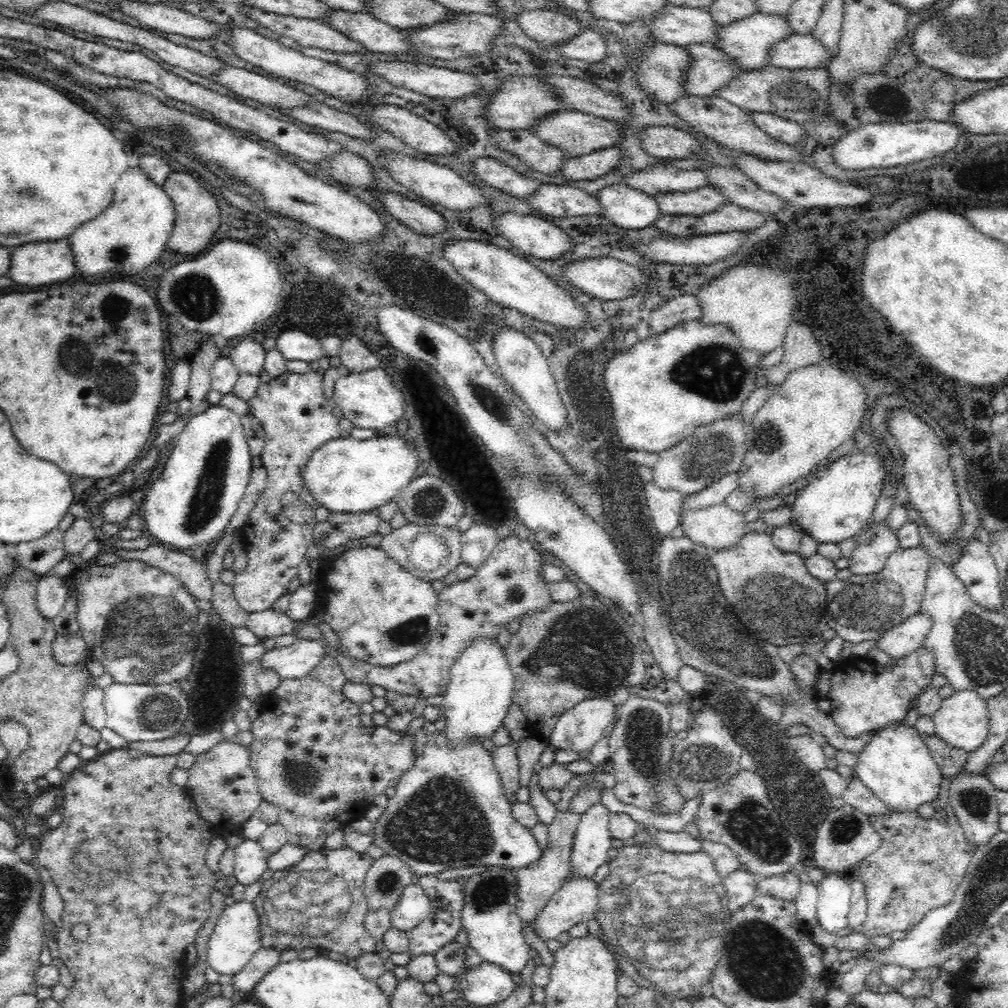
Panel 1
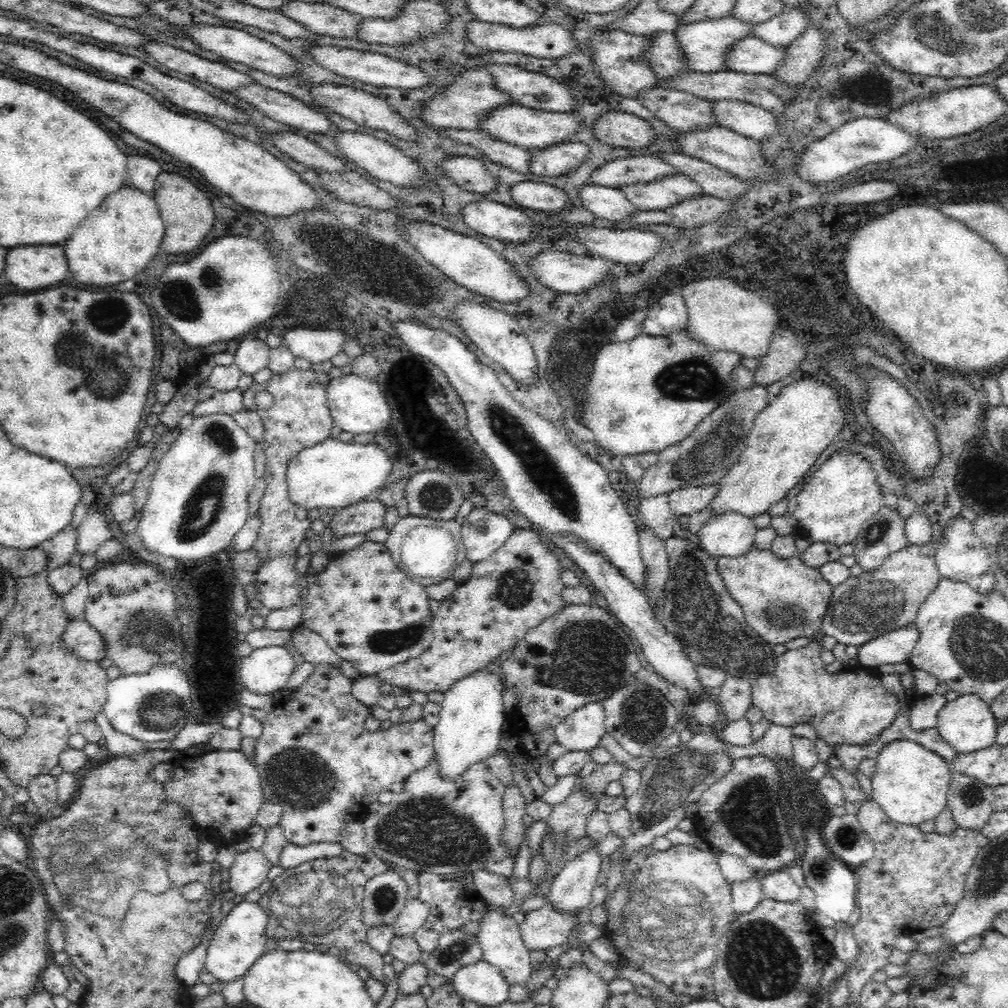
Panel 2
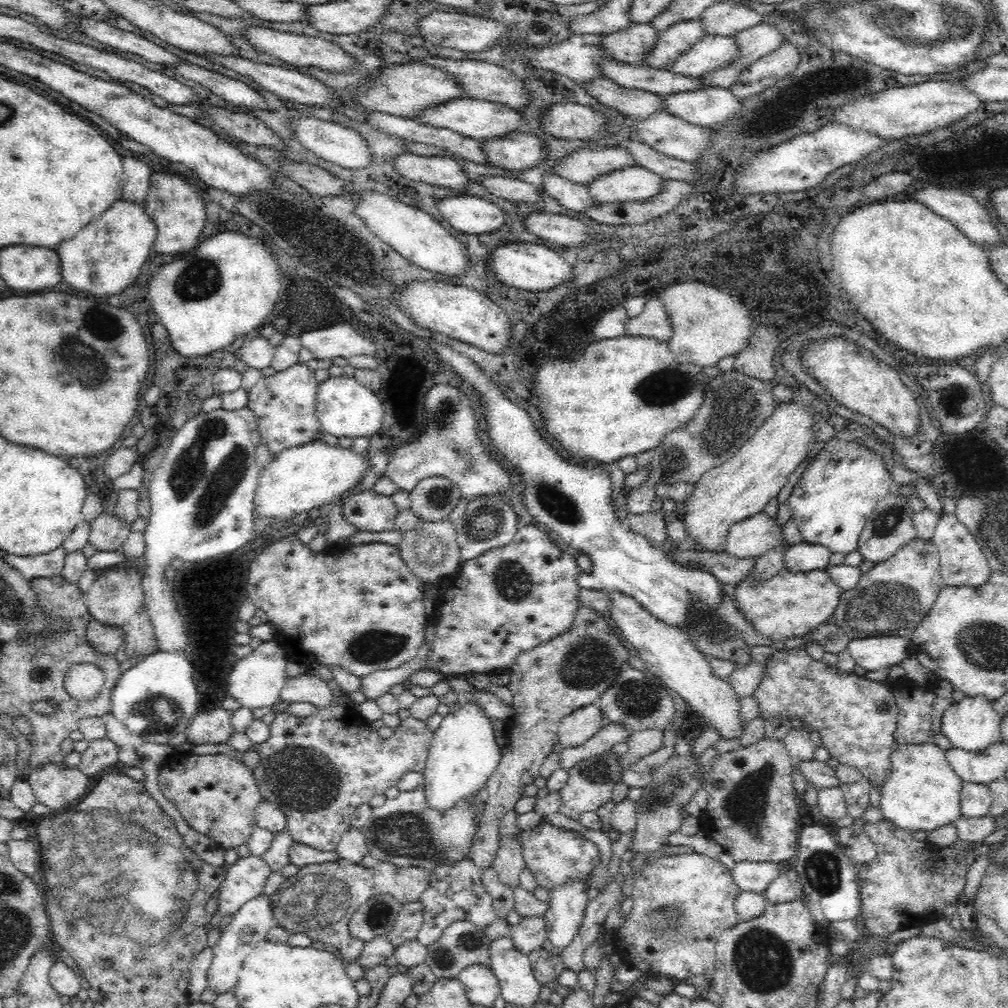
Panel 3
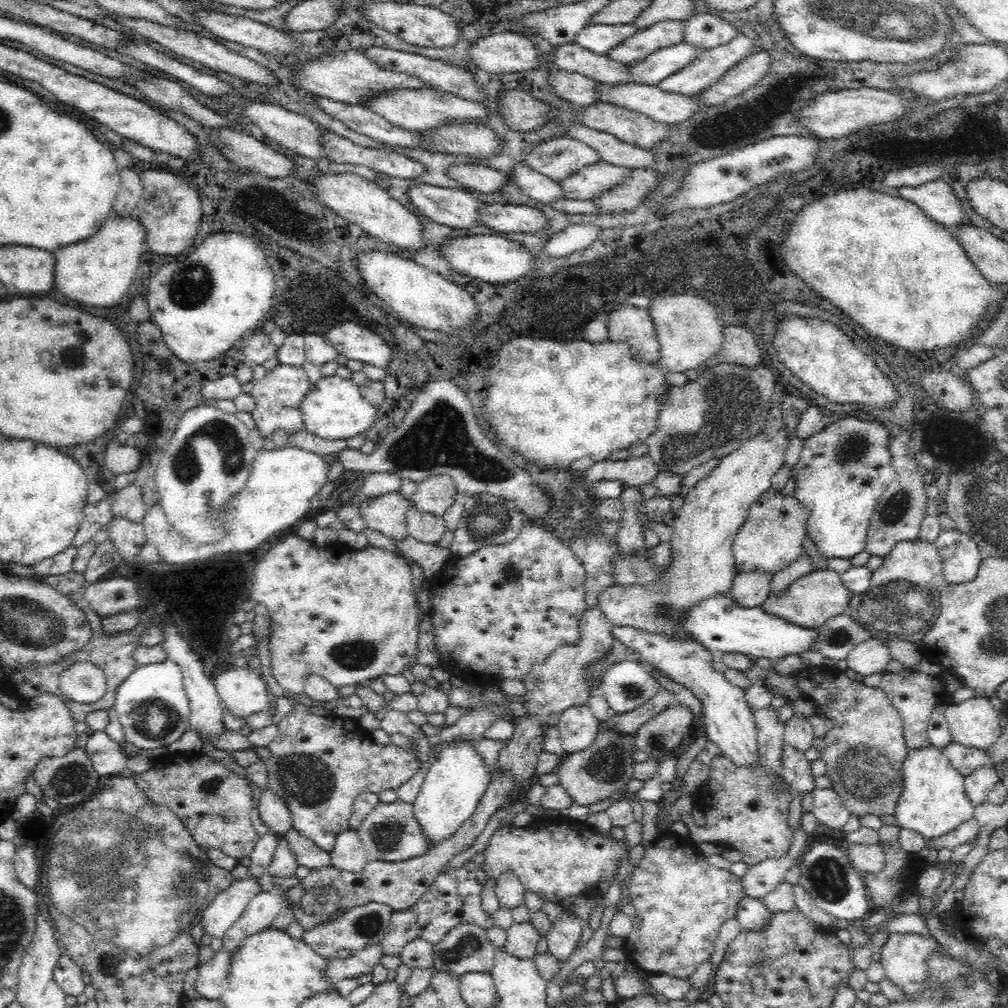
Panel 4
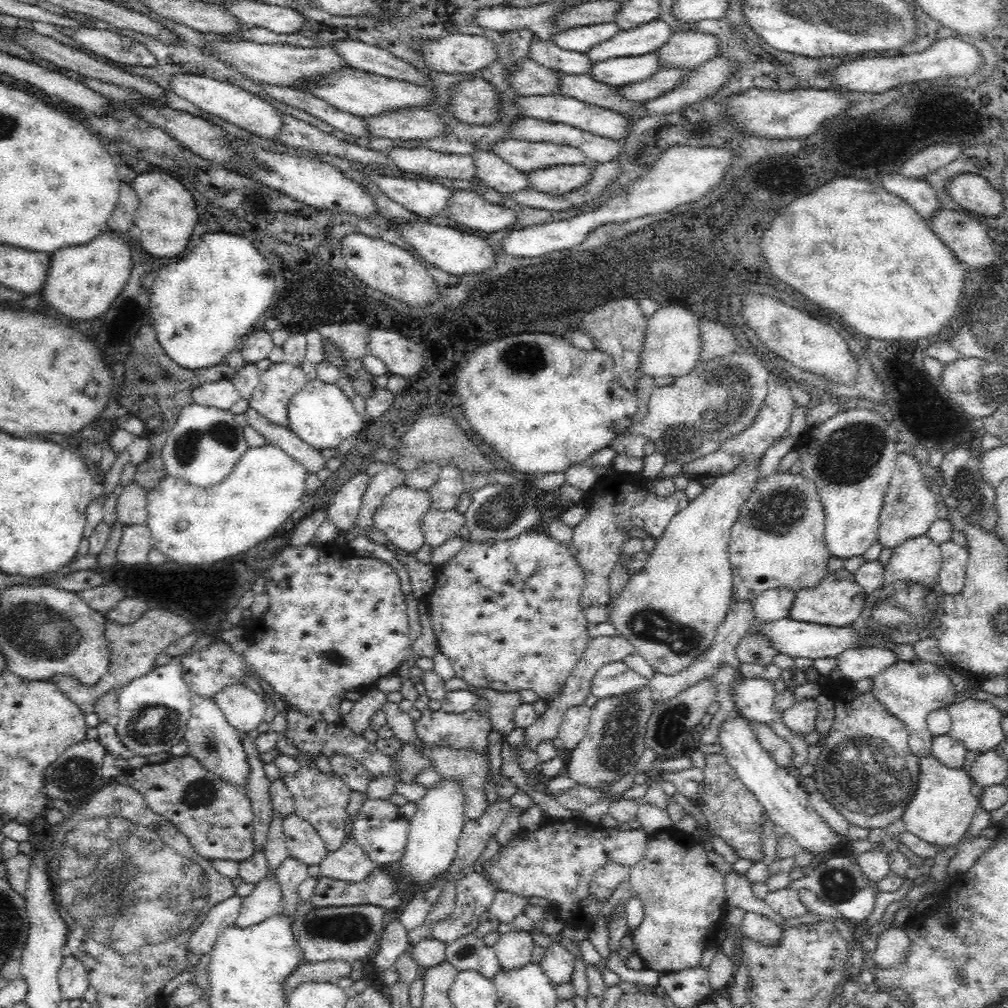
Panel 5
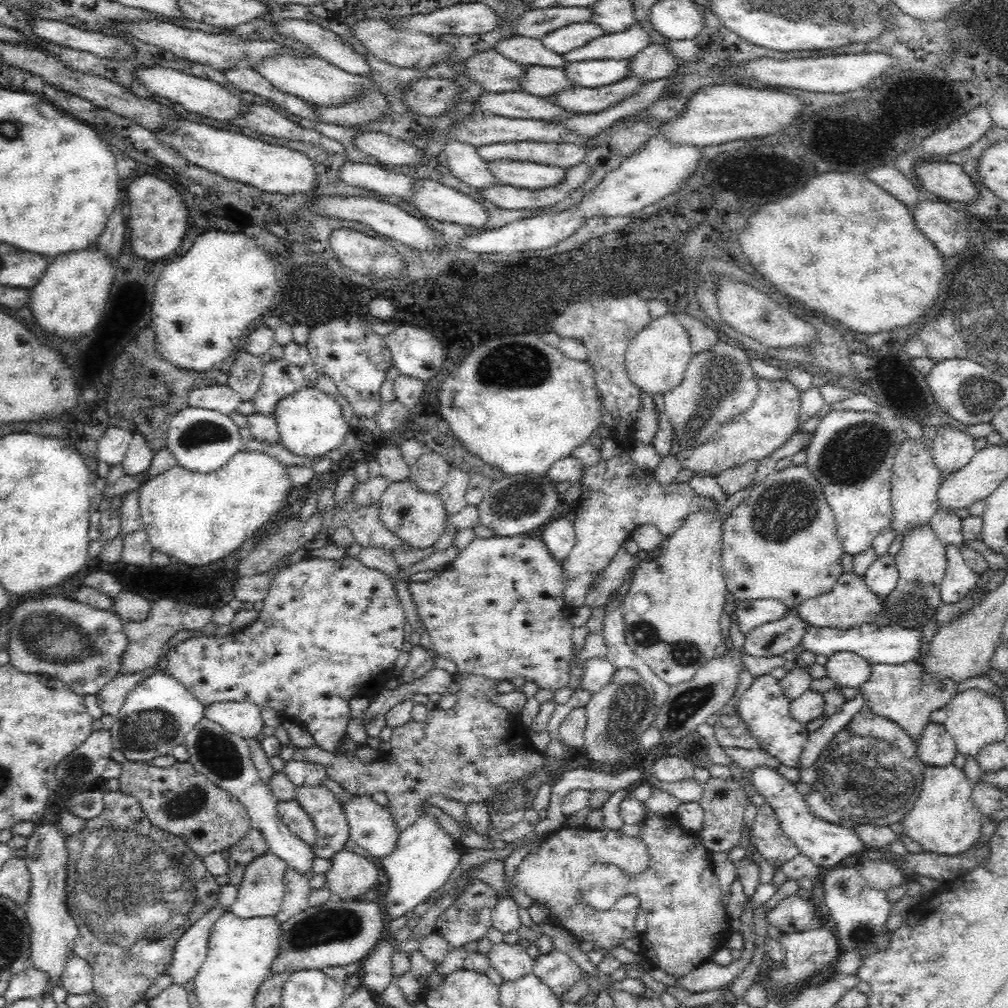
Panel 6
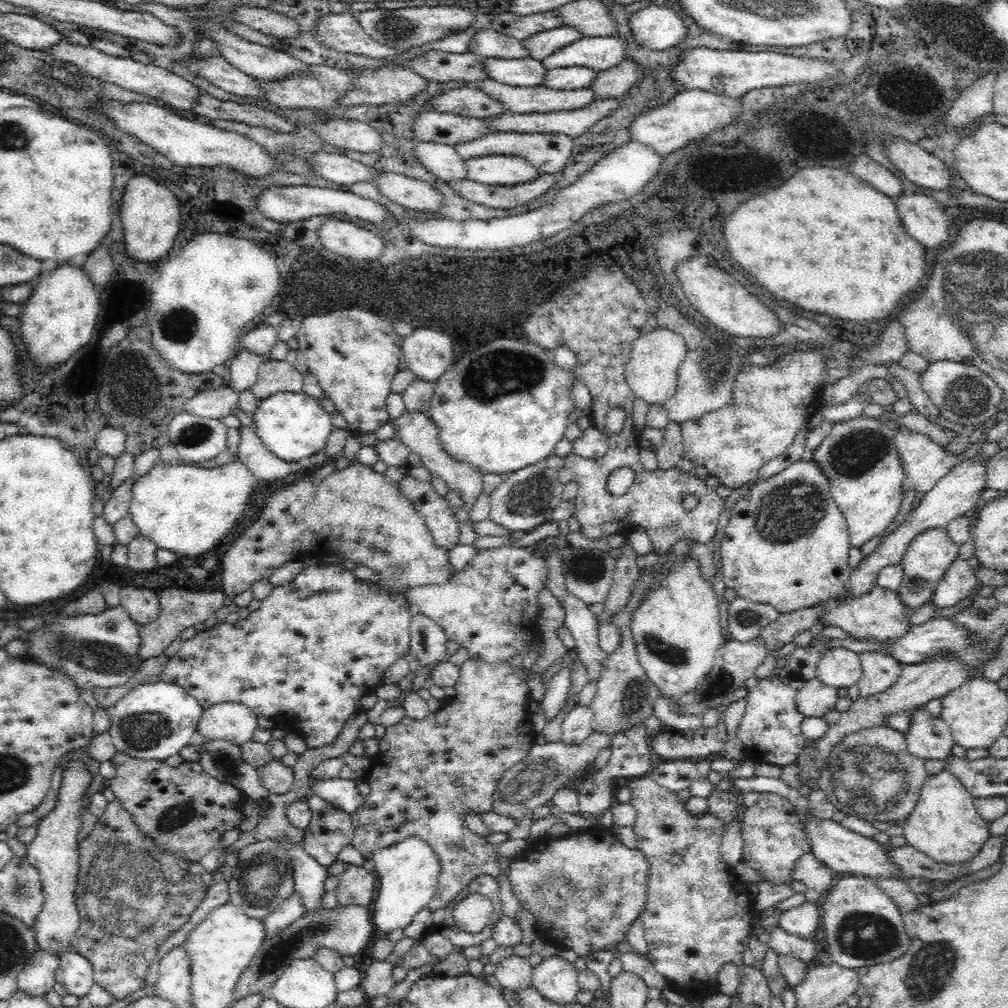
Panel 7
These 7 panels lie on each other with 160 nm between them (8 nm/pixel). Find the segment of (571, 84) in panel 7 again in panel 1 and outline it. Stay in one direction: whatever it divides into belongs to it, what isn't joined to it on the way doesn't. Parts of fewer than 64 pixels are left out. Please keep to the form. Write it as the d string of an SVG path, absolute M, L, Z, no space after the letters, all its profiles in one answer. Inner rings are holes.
M791 35L769 49L766 67L788 70L824 69L830 62L831 54L812 35Z

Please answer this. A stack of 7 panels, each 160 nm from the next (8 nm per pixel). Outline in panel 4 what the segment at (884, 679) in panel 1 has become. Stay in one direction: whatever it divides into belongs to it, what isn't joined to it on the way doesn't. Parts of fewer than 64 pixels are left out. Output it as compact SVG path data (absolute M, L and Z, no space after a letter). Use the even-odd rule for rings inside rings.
M804 666L802 670L797 669L792 678L798 690L808 700L816 702L819 716L825 716L833 722L833 728L827 732L824 738L825 747L821 751L821 759L825 764L824 775L830 779L828 787L840 797L850 815L858 818L866 815L879 818L883 815L895 816L896 805L903 789L901 768L909 749L903 735L901 716L887 694L879 686L854 682L844 672L825 666Z

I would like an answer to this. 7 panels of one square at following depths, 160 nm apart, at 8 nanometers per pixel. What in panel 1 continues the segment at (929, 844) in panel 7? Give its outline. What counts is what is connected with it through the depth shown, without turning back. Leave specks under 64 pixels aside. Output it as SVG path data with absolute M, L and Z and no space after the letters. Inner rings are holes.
M914 702L900 724L893 723L879 729L859 754L859 763L854 770L861 782L890 811L916 812L921 805L932 804L940 796L944 776L915 727L918 717L917 703Z

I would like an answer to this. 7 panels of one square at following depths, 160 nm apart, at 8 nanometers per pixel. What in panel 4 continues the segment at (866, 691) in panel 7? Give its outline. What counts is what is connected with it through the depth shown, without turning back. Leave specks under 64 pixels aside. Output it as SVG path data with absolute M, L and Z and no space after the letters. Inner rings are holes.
M912 669L899 672L885 672L877 678L878 686L896 707L903 722L903 735L908 749L930 748L933 744L927 736L927 720L930 712L943 701L948 700L945 683L937 676L923 674Z

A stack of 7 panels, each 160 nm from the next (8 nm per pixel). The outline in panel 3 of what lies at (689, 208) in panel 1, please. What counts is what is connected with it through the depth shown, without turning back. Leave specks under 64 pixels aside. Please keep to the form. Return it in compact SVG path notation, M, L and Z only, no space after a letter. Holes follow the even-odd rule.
M636 166L612 170L596 176L584 187L596 204L608 202L642 202L656 196L662 188L663 178L652 171Z

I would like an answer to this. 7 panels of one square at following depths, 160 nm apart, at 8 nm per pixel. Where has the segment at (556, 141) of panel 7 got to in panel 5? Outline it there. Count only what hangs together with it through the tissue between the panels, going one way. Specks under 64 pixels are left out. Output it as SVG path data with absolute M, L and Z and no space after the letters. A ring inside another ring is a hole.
M505 139L492 144L490 150L520 172L530 172L530 170L562 164L579 165L586 162L585 154L570 145Z

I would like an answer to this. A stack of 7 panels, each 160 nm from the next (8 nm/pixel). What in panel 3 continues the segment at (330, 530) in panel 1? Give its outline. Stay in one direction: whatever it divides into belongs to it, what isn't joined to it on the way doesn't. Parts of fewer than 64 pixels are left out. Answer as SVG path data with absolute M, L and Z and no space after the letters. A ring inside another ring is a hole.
M373 490L352 494L342 504L341 513L348 523L361 532L386 532L396 530L399 510L389 497Z

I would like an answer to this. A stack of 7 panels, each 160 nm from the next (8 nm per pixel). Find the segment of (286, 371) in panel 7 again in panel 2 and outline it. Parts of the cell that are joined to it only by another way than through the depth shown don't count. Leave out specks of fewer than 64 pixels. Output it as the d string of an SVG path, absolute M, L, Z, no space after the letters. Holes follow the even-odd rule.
M294 367L288 372L272 375L264 383L254 381L254 384L243 394L244 408L257 412L264 428L261 443L266 456L263 476L266 487L259 500L258 510L264 526L254 544L254 549L258 551L260 557L260 564L272 561L280 555L296 552L305 538L308 528L311 528L312 514L288 499L284 472L290 456L295 456L300 450L314 446L329 437L328 432L332 430L333 426L332 417L326 404L325 388L325 383L320 382L318 373L312 369L298 370ZM260 391L272 394L274 402L271 408L262 409L254 402L254 396Z

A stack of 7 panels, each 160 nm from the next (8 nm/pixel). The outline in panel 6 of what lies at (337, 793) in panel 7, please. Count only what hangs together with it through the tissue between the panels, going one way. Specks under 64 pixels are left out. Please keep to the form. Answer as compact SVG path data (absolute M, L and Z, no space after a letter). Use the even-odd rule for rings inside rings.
M348 794L348 802L342 804L343 812L349 822L349 836L360 848L367 850L374 858L384 859L396 846L399 834L396 833L396 823L389 810L373 802L369 796Z

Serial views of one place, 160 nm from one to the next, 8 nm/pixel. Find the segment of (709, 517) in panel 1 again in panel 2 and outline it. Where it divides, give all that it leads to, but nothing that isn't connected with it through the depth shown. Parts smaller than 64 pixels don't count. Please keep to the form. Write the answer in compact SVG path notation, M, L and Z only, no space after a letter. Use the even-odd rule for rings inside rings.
M725 512L712 517L700 530L698 547L712 558L736 558L750 552L759 531L752 519L737 512Z

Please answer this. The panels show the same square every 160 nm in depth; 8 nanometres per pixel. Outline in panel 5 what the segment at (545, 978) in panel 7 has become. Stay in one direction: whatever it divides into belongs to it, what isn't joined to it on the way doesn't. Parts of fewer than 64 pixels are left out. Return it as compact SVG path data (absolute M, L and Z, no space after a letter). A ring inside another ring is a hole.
M551 942L549 946L546 946L544 957L539 965L548 980L554 986L558 986L571 982L575 958L559 942Z

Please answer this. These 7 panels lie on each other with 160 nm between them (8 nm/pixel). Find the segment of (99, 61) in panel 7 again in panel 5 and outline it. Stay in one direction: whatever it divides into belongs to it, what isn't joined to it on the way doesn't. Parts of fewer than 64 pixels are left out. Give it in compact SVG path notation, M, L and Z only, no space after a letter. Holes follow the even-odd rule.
M179 73L168 82L168 89L172 93L176 93L181 100L186 100L194 106L208 111L208 114L218 115L226 122L270 141L277 141L277 135L284 128L282 115L276 110L276 107L272 107L266 101L229 82L221 82L219 79L206 76Z

